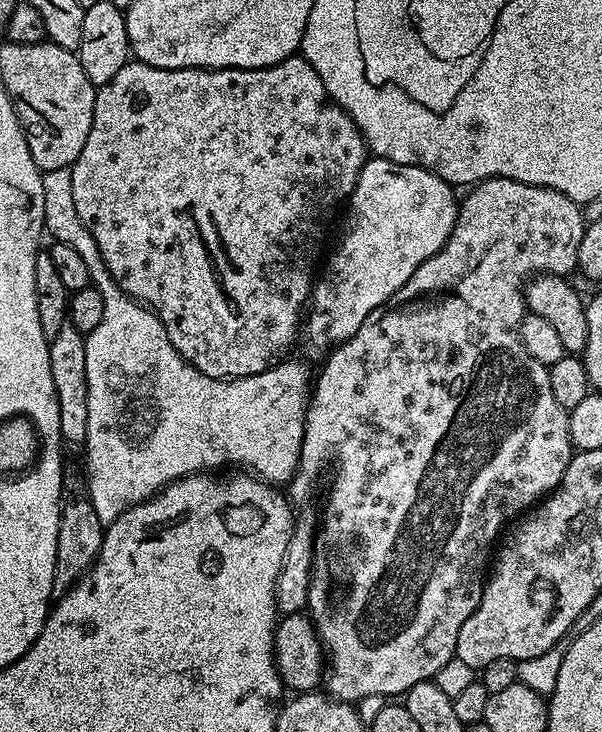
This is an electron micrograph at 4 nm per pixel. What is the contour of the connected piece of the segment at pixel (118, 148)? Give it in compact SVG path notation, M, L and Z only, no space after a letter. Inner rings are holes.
M303 55L291 56L269 68L155 68L149 64L129 62L122 66L122 70L118 70L118 74L114 74L114 78L110 78L110 82L99 85L96 89L94 118L90 122L90 134L86 134L86 146L82 146L82 154L78 154L78 158L71 166L74 210L78 210L78 218L84 223L86 230L90 230L94 242L98 242L98 250L106 262L106 270L110 270L110 274L126 295L137 300L145 308L149 308L162 322L170 342L174 342L174 350L178 350L178 354L182 354L182 358L186 358L198 370L202 370L202 374L206 374L210 378L241 380L244 376L262 374L268 368L273 367L281 358L287 357L291 353L288 351L291 350L292 343L296 340L296 332L298 336L301 331L302 317L305 315L306 305L312 294L314 277L318 272L316 259L319 258L320 247L324 244L324 227L327 226L332 211L339 204L341 207L351 196L354 186L358 182L358 174L369 156L368 146L364 143L364 135L360 133L356 123L346 114L346 110L342 110L329 98L326 86L322 86L322 78L318 78L314 66L310 66L310 62L306 62Z

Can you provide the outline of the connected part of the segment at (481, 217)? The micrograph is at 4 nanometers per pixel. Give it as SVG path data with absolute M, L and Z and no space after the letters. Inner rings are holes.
M501 176L482 180L469 192L472 193L465 200L463 197L459 201L460 209L454 230L446 246L438 250L438 254L426 258L426 262L422 262L422 266L418 266L418 270L410 274L410 282L406 282L406 286L402 286L402 290L398 290L381 308L374 309L349 340L335 345L327 353L328 361L325 362L320 377L317 380L315 377L310 392L308 414L304 419L300 464L290 481L290 496L293 501L306 499L311 494L320 471L331 460L336 460L332 489L324 504L324 521L318 524L314 536L312 585L308 588L306 609L330 665L326 672L326 692L334 700L359 702L362 698L371 696L400 698L418 682L435 678L438 670L442 670L442 666L446 666L446 662L455 657L458 630L462 630L466 618L470 618L470 614L478 610L478 602L482 602L484 582L494 556L494 545L501 539L510 522L555 490L558 482L562 482L562 474L566 474L566 466L570 466L574 455L568 421L569 409L558 406L558 401L554 398L548 365L538 362L538 358L531 356L524 348L524 343L520 340L520 324L526 315L524 285L532 277L567 277L568 272L577 271L578 248L582 246L586 227L586 219L580 213L583 212L581 205L575 204L573 200L566 198L566 194L553 188L523 184Z

